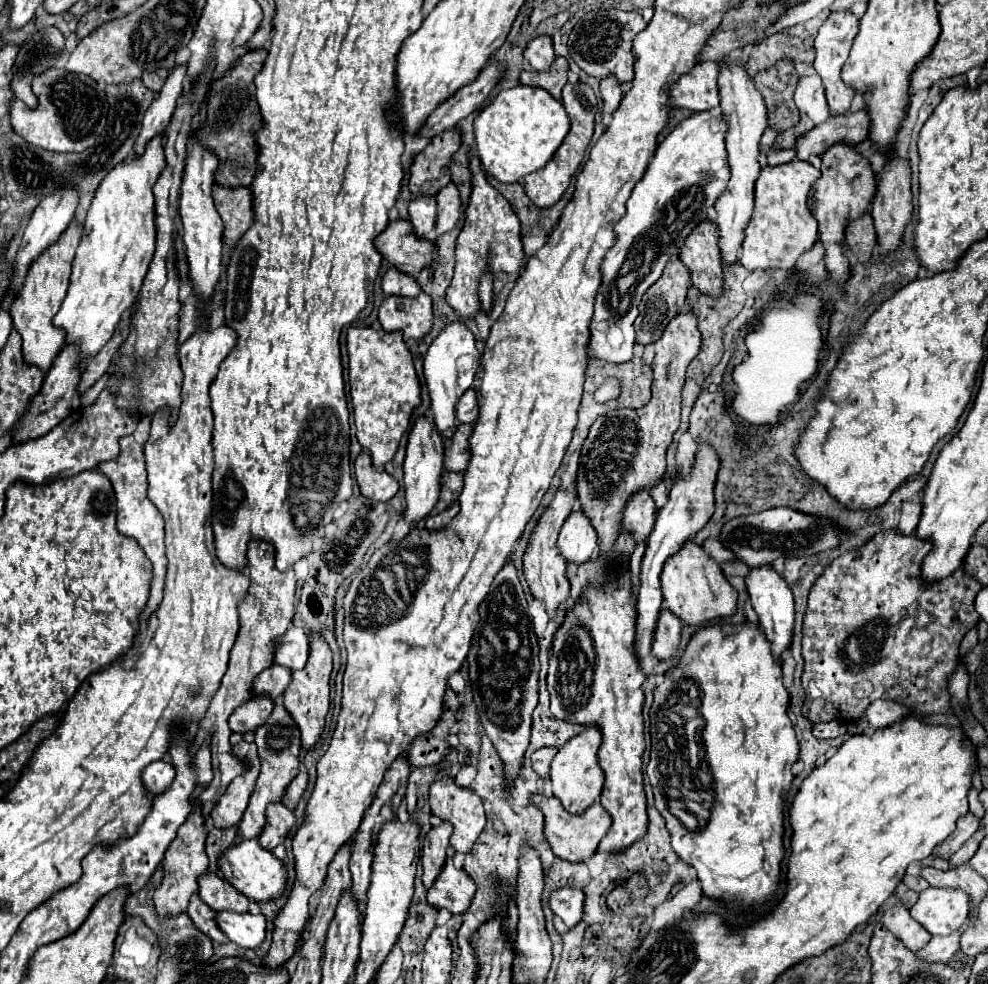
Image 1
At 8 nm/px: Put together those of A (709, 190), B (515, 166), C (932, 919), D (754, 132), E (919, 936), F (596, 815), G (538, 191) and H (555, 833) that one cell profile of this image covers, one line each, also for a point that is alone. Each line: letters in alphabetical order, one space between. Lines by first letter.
A
B
C
D
E
F H
G

